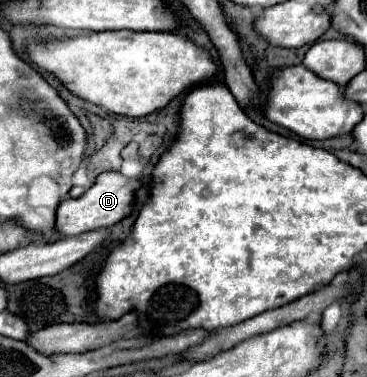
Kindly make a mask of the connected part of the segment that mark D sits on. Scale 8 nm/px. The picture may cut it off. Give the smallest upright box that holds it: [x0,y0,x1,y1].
[55,171,141,237]

